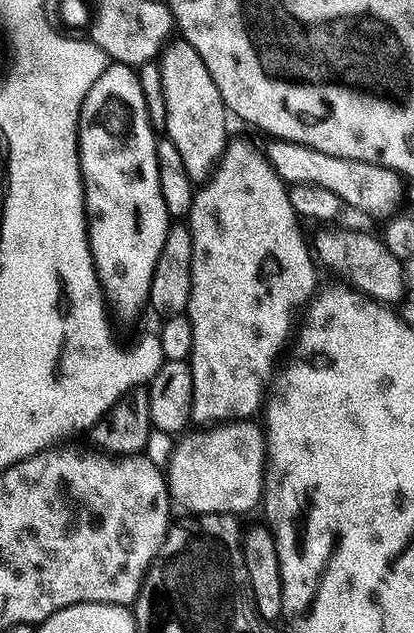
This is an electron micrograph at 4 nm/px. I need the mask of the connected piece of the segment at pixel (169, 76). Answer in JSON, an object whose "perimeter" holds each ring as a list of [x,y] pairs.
{"perimeter":[[[183,37],[173,38],[164,47],[158,62],[168,114],[167,138],[183,157],[191,178],[194,181],[207,180],[230,139],[224,97],[198,49]]]}

